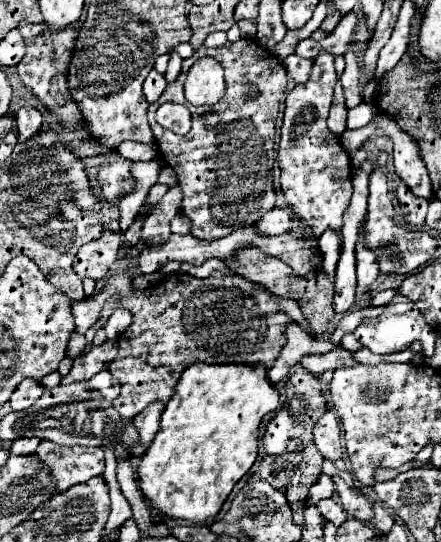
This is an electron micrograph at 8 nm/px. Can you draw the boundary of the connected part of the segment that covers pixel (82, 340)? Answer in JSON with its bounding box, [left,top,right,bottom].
[66,331,88,361]

